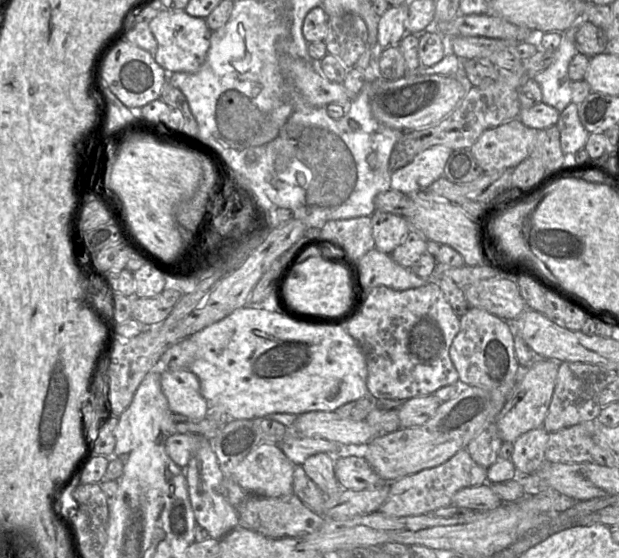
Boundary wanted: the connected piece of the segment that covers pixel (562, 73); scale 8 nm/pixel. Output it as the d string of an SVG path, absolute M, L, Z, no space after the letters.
M578 25L560 32L562 39L555 51L554 61L547 69L533 77L541 88L542 103L554 107L560 113L572 102L568 67L572 58L577 54L574 45L577 29Z

